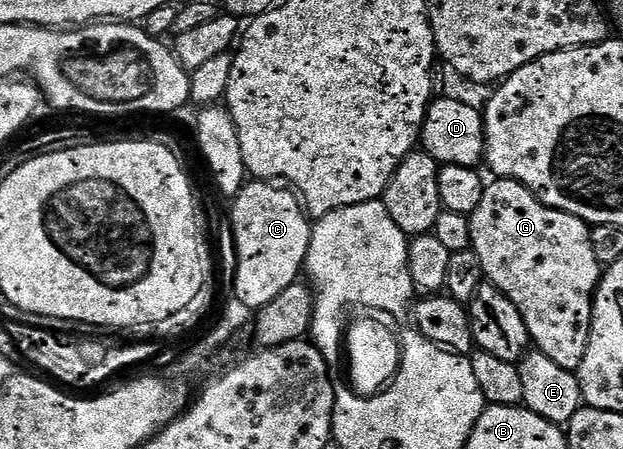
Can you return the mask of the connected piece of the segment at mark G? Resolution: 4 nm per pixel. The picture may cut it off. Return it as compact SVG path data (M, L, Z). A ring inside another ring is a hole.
M496 179L494 183L495 184L488 183L486 187L484 187L481 206L477 206L477 210L470 215L471 248L477 254L477 258L481 258L484 277L486 277L494 288L501 290L501 294L505 294L505 298L509 298L509 302L513 302L513 306L517 306L517 310L521 310L521 318L525 318L525 326L531 335L532 345L534 345L538 351L543 352L545 358L553 358L553 362L557 362L557 366L561 366L570 372L578 373L581 362L589 350L591 323L593 322L593 310L595 309L595 292L599 289L599 281L601 279L599 256L595 253L594 242L591 241L592 229L589 227L586 220L577 218L568 212L551 208L547 204L542 204L524 184L518 184L516 180Z

